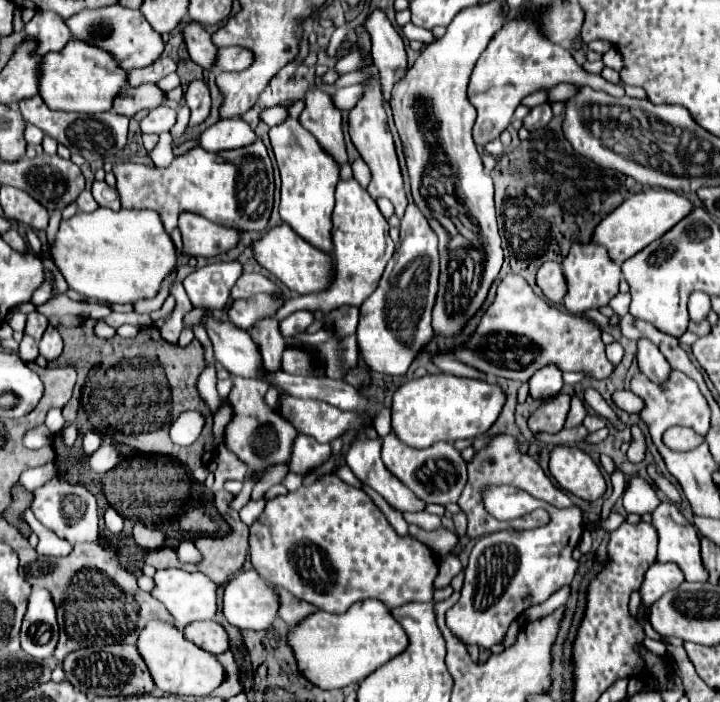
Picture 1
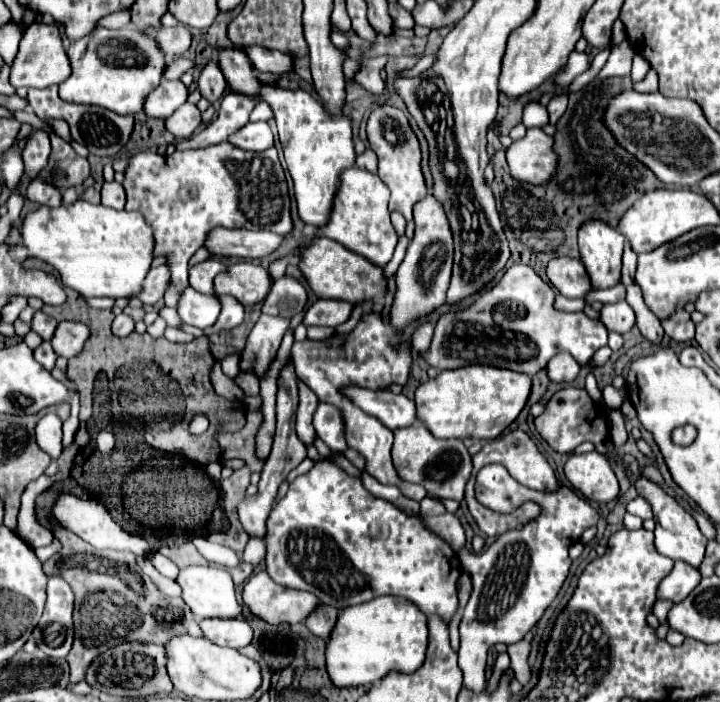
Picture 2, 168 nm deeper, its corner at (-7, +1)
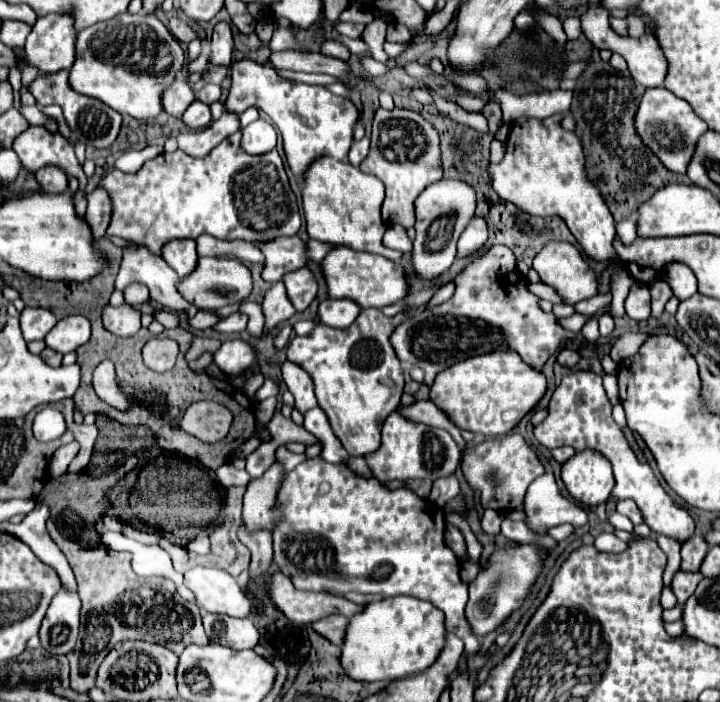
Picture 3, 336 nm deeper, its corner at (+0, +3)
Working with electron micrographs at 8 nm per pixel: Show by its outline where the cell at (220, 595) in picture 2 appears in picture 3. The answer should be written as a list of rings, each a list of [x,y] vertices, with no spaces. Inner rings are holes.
[[[193,567],[185,573],[185,585],[195,593],[197,603],[209,613],[249,617],[251,603],[235,577],[217,567]]]

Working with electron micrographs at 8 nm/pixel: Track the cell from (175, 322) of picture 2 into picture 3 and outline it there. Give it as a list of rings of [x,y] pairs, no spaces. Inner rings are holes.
[[[200,311],[194,317],[187,317],[186,319],[189,324],[189,328],[200,330],[211,328],[221,320],[221,318],[209,311]]]

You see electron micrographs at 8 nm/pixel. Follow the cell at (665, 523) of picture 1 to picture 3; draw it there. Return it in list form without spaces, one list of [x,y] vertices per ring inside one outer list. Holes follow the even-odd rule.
[[[573,371],[565,375],[549,401],[549,413],[545,421],[535,427],[535,439],[547,449],[571,445],[575,451],[599,451],[613,465],[613,475],[617,481],[613,497],[619,501],[633,499],[643,515],[643,521],[651,527],[653,533],[663,533],[667,537],[679,539],[681,543],[693,535],[695,525],[689,513],[671,501],[671,497],[665,493],[659,479],[655,477],[653,469],[649,465],[639,463],[635,451],[625,439],[623,429],[613,421],[611,403],[605,395],[601,375],[593,371]]]

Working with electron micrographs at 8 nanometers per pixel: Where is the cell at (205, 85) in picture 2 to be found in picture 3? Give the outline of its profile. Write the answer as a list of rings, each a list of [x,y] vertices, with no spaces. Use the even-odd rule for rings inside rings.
[[[219,21],[213,27],[213,39],[211,39],[211,63],[215,65],[229,65],[231,53],[233,53],[233,31],[231,23]]]

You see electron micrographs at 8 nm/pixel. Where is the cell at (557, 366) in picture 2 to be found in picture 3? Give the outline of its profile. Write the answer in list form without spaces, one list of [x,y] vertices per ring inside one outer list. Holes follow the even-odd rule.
[[[563,349],[559,353],[559,357],[557,357],[557,361],[561,365],[565,365],[565,367],[575,367],[579,363],[579,359],[581,359],[581,355],[577,351],[573,351],[573,349]]]

